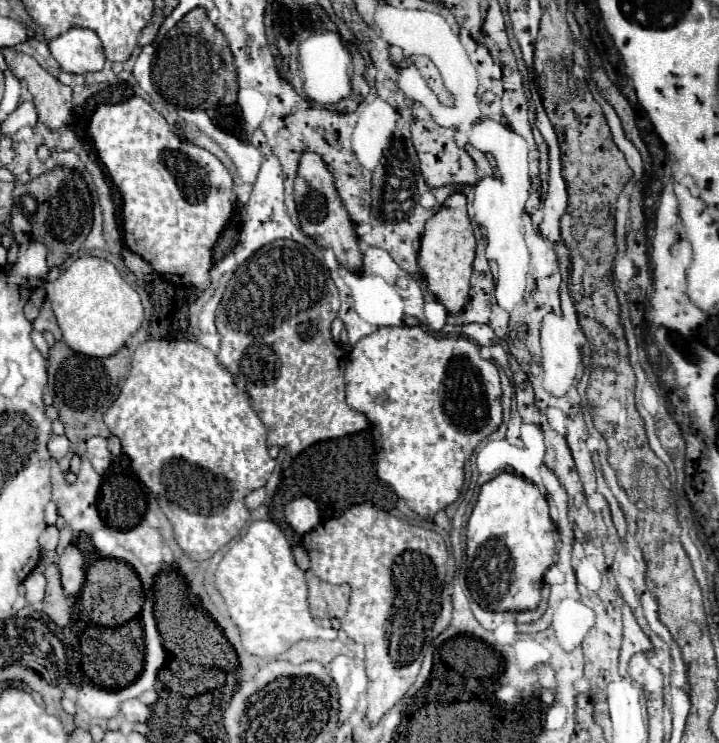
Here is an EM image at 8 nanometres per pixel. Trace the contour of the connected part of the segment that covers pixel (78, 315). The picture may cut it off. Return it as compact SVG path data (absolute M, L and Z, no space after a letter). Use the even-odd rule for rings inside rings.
M80 257L76 259L56 281L44 283L44 291L46 291L46 299L52 303L56 321L62 329L64 335L64 343L84 355L92 355L92 357L110 357L114 355L118 349L122 349L126 345L126 339L138 331L142 319L144 319L144 307L140 301L140 295L122 279L122 275L116 271L116 267L100 257Z

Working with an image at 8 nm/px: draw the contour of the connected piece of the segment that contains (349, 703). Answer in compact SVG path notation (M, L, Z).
M338 655L330 665L330 675L340 691L340 721L356 707L358 695L366 689L366 667L362 661Z

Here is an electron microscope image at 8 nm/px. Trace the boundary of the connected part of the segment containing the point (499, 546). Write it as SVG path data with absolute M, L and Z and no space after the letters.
M500 473L480 487L478 501L468 521L468 589L484 609L520 611L536 609L546 569L558 553L556 527L540 489L516 473Z

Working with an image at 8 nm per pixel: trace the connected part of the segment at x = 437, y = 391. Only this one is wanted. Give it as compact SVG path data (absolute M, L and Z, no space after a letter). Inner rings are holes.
M380 327L376 333L360 339L352 351L350 351L350 359L346 365L346 401L352 409L364 413L370 421L372 427L372 437L374 447L377 452L376 473L380 481L388 483L392 487L392 491L404 499L408 503L410 509L414 509L418 515L436 515L440 509L448 507L450 503L454 503L460 495L462 483L464 483L464 463L470 457L470 453L474 451L474 447L486 439L490 433L494 433L500 423L502 423L502 405L500 405L500 375L498 369L492 361L486 361L480 357L478 347L464 339L464 337L436 337L428 331L424 331L422 327Z

